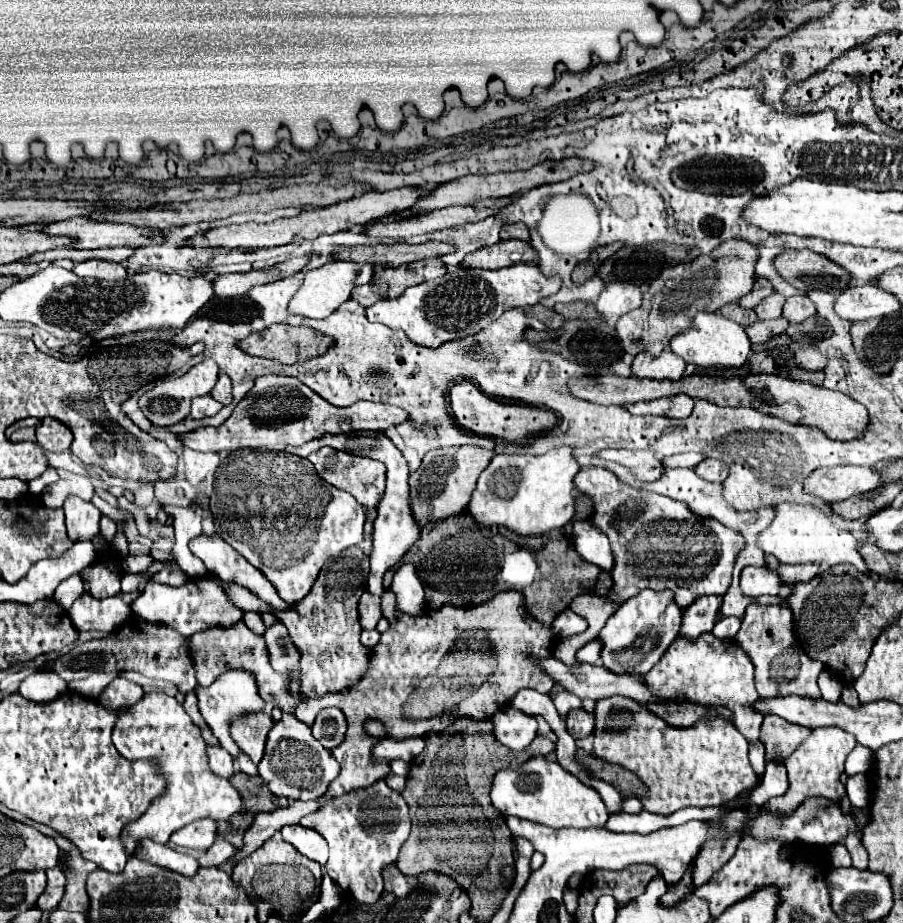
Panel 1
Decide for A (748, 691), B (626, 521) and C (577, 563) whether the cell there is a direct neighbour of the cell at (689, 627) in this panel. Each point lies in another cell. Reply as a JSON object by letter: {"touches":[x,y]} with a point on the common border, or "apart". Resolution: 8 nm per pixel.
{"A":{"touches":[693,638]},"B":{"touches":[701,596]},"C":"apart"}

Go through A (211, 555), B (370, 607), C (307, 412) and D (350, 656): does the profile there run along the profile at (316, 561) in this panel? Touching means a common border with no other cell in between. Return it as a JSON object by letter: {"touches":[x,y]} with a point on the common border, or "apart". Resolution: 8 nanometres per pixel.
{"A":{"touches":[255,567]},"B":"apart","C":{"touches":[248,447]},"D":{"touches":[322,567]}}

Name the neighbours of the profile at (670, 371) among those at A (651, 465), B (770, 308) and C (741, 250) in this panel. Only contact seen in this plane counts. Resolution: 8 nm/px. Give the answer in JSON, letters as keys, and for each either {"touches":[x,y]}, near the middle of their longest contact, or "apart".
{"A":"apart","B":"apart","C":{"touches":[652,354]}}

